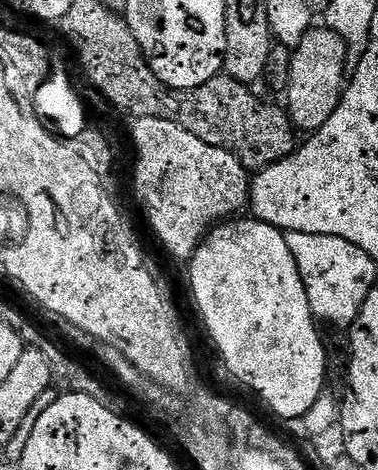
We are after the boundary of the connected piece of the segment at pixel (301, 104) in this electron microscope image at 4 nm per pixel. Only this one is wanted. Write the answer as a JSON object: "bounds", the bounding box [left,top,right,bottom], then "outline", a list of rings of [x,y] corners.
{"bounds":[287,27,349,131],"outline":[[[313,27],[293,49],[287,112],[298,130],[315,131],[323,127],[323,123],[335,115],[335,107],[339,107],[341,102],[341,94],[347,84],[345,60],[349,57],[349,49],[345,46],[346,38],[336,28],[333,29]]]}

